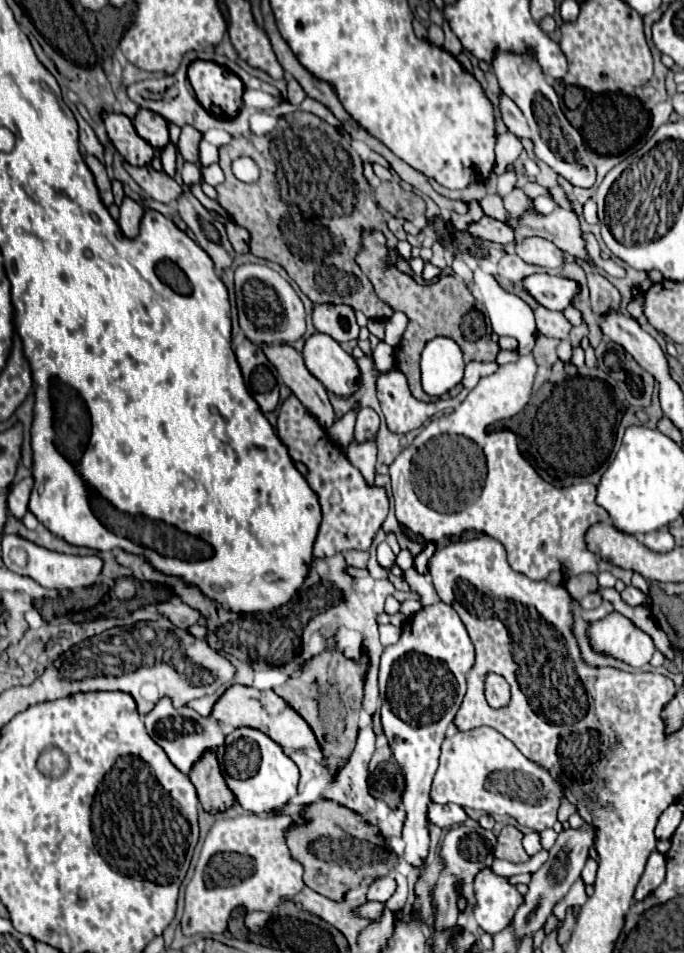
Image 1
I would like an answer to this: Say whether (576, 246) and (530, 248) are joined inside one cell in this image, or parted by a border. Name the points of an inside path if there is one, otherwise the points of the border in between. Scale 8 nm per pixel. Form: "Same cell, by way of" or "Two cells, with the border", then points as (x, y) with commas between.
Two cells, with the border (517, 239), (531, 237), (547, 239), (547, 241), (551, 241), (551, 243), (554, 243), (565, 253)

